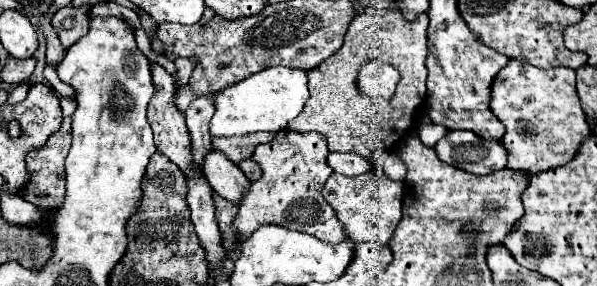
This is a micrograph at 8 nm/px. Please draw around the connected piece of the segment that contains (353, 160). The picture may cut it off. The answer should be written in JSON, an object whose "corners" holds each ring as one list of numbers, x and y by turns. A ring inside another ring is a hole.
{"corners":[[329,153,327,161,335,173,347,175,347,177,367,173,373,167,365,157,355,155,355,153]]}

